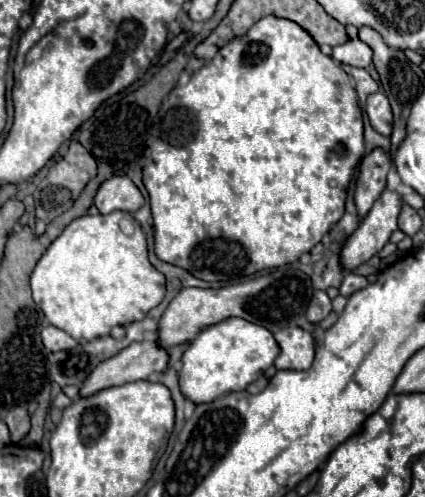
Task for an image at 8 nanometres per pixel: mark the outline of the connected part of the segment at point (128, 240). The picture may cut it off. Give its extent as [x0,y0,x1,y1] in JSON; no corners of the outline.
[32,212,164,340]

